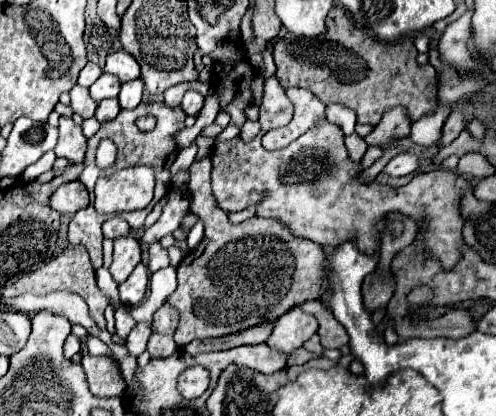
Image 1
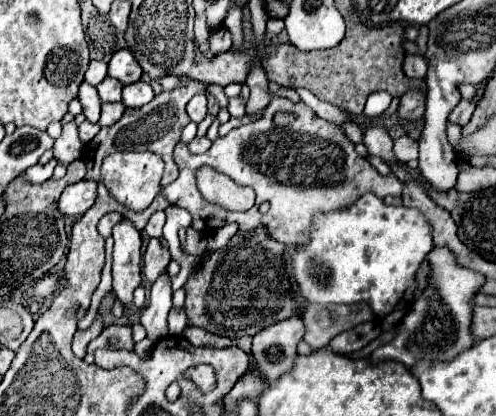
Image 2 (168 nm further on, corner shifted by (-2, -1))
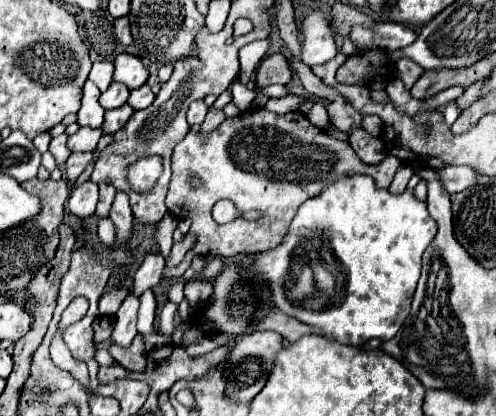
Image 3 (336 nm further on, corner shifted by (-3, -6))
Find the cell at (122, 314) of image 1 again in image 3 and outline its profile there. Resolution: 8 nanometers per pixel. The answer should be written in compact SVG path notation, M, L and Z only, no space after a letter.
M114 288L110 292L104 292L100 298L100 316L114 316L122 304L122 300L128 296L126 288Z

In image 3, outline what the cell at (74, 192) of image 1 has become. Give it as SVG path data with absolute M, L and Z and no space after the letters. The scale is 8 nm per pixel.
M88 180L82 186L76 186L72 190L68 198L68 208L70 208L70 214L74 214L76 218L86 218L94 214L96 202L98 202L98 186Z

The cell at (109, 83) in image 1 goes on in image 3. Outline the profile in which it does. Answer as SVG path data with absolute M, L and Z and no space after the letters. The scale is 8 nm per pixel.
M112 82L110 88L108 88L106 92L102 92L100 104L102 104L102 108L106 108L106 110L118 108L118 106L126 104L128 94L130 94L130 90L128 90L126 86L122 86L122 84L118 84L118 82Z

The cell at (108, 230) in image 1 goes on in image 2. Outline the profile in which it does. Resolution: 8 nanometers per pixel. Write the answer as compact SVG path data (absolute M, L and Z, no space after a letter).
M115 211L103 215L103 217L99 219L99 225L97 225L99 233L101 233L103 237L109 237L109 235L111 235L111 229L117 225L117 221L121 221L121 215L115 213Z

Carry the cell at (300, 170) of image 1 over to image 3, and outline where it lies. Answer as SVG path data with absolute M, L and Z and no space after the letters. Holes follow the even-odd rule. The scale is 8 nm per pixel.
M254 108L246 110L238 118L226 118L218 130L208 134L206 140L202 140L198 132L188 132L186 138L176 144L172 154L172 182L166 206L176 206L176 214L182 208L182 214L192 220L188 234L194 234L196 244L176 268L164 268L162 278L181 277L194 256L230 258L236 254L272 250L288 234L298 206L316 198L320 190L330 186L330 182L340 176L370 174L378 188L388 188L398 166L400 160L394 156L386 156L376 166L364 164L348 142L340 142L328 132L316 128L302 112L274 114L264 108ZM188 172L202 178L200 190L194 190L188 184ZM220 198L234 202L238 212L260 210L264 216L256 222L238 216L228 224L218 224L212 218L212 206Z

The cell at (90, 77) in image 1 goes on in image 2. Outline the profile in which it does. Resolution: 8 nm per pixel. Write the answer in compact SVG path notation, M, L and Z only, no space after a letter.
M91 61L85 81L91 85L99 85L107 77L107 63L105 61Z

